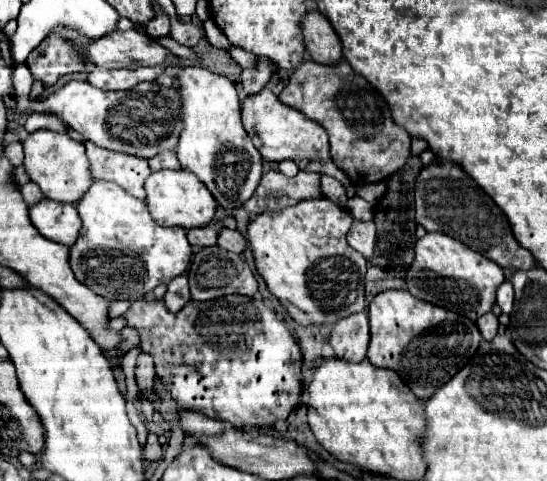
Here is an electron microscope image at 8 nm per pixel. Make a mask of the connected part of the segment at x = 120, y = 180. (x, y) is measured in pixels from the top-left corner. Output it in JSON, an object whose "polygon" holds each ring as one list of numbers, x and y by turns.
{"polygon":[[85,143,85,147,87,147,87,159,91,163,93,179,113,181,113,183,121,185,133,197,145,199,143,183,151,175,147,159,107,151,107,149,101,149,91,143]]}

